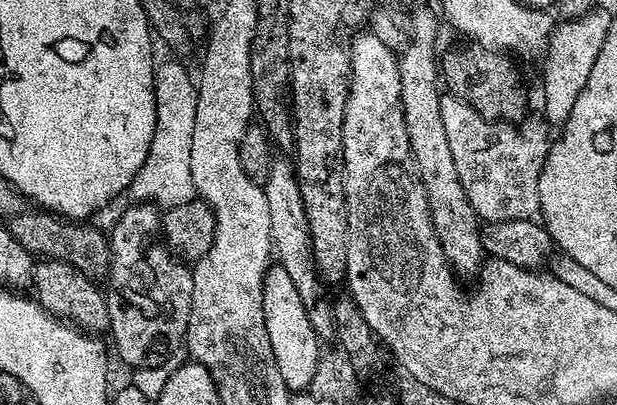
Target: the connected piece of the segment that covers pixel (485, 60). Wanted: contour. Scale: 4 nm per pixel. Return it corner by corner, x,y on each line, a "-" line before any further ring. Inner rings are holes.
473,47
473,52
464,48
452,48
443,53
439,61
443,83
447,91
465,100
482,118
490,122
520,122
525,119
528,108
528,92
520,85
520,72
511,64
509,57
499,50

